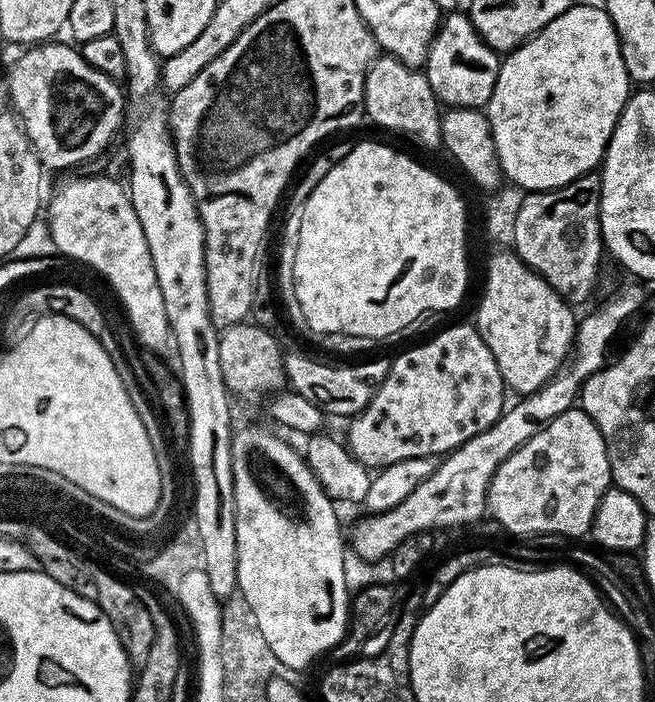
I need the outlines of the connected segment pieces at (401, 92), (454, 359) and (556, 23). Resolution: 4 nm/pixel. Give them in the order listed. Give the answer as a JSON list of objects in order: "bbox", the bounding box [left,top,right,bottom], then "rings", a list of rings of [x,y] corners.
[{"bbox":[364,54,442,148],"rings":[[[384,54],[372,61],[364,73],[364,114],[380,128],[389,128],[392,132],[401,132],[409,136],[416,144],[424,148],[441,147],[442,105],[423,71],[408,68],[401,60]]]},{"bbox":[346,323,506,470],"rings":[[[468,323],[444,328],[425,344],[406,349],[396,361],[393,359],[389,363],[386,378],[378,386],[374,398],[370,398],[366,407],[347,421],[346,447],[353,458],[369,470],[379,470],[406,458],[443,457],[474,438],[474,434],[498,422],[506,410],[504,392],[506,385],[498,370],[498,362],[494,362],[490,346],[486,346],[475,327]]]},{"bbox":[486,2,630,192],"rings":[[[576,2],[564,13],[558,14],[549,24],[529,37],[527,41],[507,53],[500,61],[498,70],[498,82],[494,82],[494,94],[490,94],[490,102],[486,106],[486,115],[492,127],[492,137],[496,153],[500,159],[500,171],[505,177],[508,176],[528,192],[549,192],[551,188],[561,188],[570,182],[574,182],[579,176],[584,176],[587,172],[593,171],[603,161],[604,151],[608,149],[608,143],[612,137],[612,132],[616,128],[618,118],[624,109],[624,103],[628,101],[630,95],[630,81],[626,74],[626,66],[622,62],[622,50],[618,42],[618,34],[614,30],[614,22],[610,22],[608,13],[603,7],[592,4],[581,4]]]}]

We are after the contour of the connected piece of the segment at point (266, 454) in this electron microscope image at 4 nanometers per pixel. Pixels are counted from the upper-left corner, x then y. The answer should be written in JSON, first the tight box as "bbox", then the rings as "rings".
{"bbox":[232,424,350,668],"rings":[[[248,424],[245,428],[237,427],[232,434],[232,473],[234,474],[234,506],[236,507],[236,525],[238,526],[238,582],[239,595],[250,602],[254,618],[258,618],[258,630],[266,637],[266,646],[274,650],[277,665],[288,668],[308,668],[323,652],[331,653],[344,640],[350,625],[350,593],[347,590],[343,573],[343,556],[346,540],[340,537],[340,520],[336,517],[337,505],[328,497],[326,490],[314,478],[308,461],[299,451],[296,452],[280,436],[275,436],[268,428],[260,424]]]}

